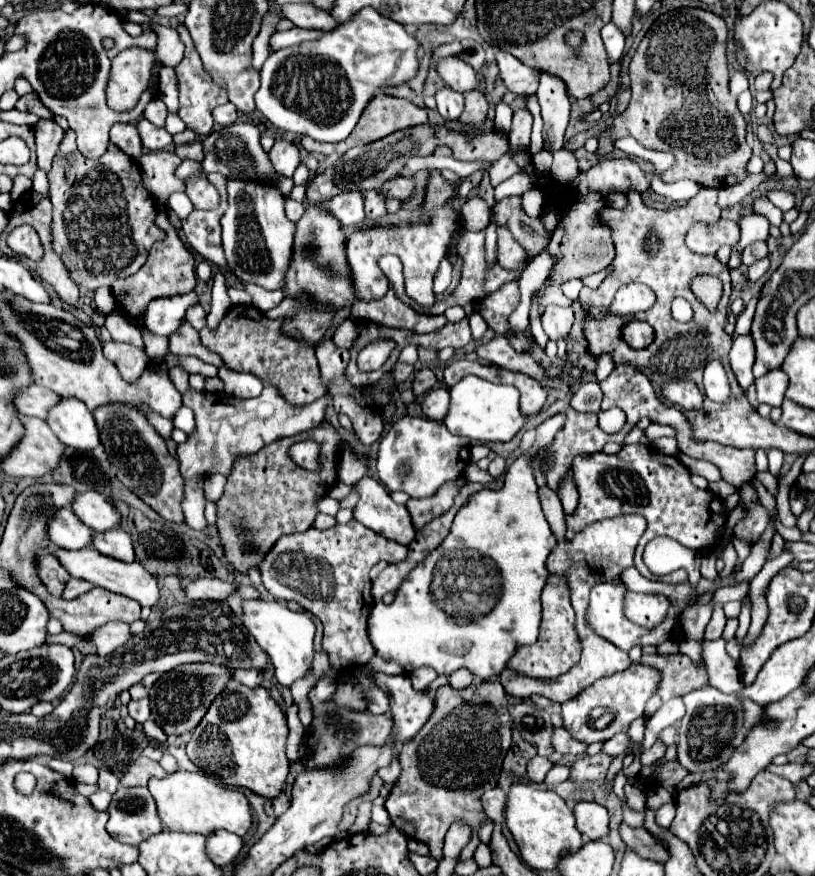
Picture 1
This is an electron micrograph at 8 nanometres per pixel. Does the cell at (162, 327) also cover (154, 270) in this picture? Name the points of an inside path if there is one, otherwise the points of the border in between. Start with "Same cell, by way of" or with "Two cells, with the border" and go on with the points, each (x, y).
Two cells, with the border (139, 322), (143, 319), (144, 313), (146, 312), (148, 305), (154, 299), (172, 298), (178, 295), (188, 294), (190, 291), (195, 290)

